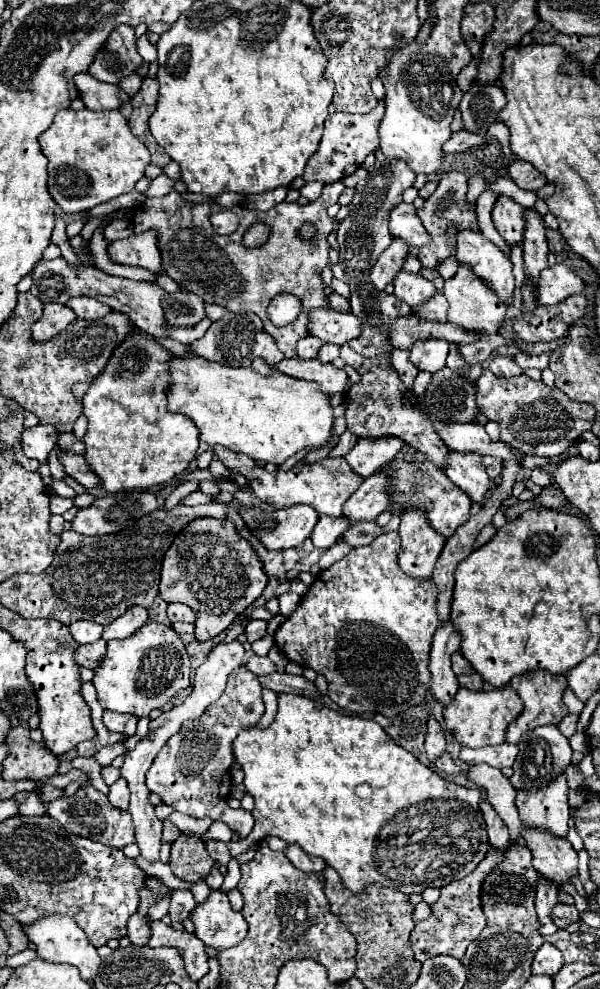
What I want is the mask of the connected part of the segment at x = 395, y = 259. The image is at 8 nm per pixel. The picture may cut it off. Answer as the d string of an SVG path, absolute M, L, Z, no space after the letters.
M393 241L385 253L379 255L375 267L371 269L371 283L377 291L383 291L391 281L393 277L401 271L403 267L403 257L409 253L409 247L403 243L403 241Z

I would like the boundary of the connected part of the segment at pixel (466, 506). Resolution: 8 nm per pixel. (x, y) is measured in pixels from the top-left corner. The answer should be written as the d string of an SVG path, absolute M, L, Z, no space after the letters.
M393 459L389 463L387 475L391 477L389 487L387 487L387 497L391 503L391 513L397 511L407 511L407 509L421 509L429 521L429 525L441 533L445 539L449 539L459 525L463 525L469 519L469 509L471 509L471 499L469 495L453 485L449 477L441 471L431 461L423 463L411 463L411 461L397 461Z

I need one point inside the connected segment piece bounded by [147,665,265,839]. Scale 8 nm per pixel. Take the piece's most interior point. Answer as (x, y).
(196, 781)

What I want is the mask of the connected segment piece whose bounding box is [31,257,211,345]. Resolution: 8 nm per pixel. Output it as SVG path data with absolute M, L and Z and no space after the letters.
M63 257L55 259L55 261L45 261L41 259L33 271L33 287L31 293L41 299L43 303L65 303L69 301L69 297L77 297L77 295L87 295L87 297L95 297L101 303L109 305L111 309L117 309L125 315L131 317L131 321L137 325L137 329L153 335L153 337L173 337L177 341L181 341L183 345L191 345L193 341L201 339L211 321L205 317L199 325L195 327L185 327L185 329L165 329L165 321L163 321L163 307L161 307L161 297L165 295L165 291L159 285L149 285L143 281L129 281L123 277L113 277L103 273L97 267L73 267L69 265Z

